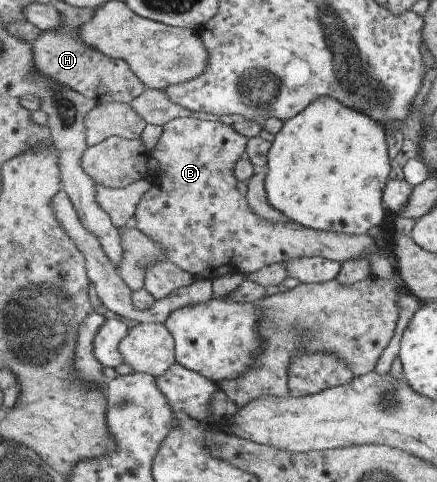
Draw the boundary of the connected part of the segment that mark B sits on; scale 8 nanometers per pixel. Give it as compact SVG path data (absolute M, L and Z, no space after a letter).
M176 118L164 127L163 136L152 152L158 168L152 174L149 190L141 197L133 222L140 231L165 247L170 262L192 273L197 279L213 279L237 273L245 279L266 266L282 264L297 257L322 256L339 262L370 258L380 253L380 245L370 235L318 231L296 222L272 223L261 218L238 191L236 164L246 156L249 139L234 125L194 118Z

